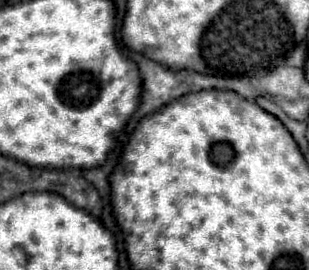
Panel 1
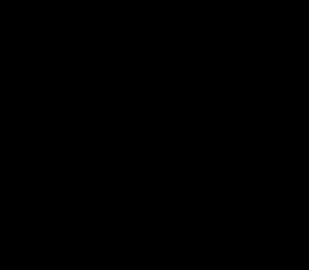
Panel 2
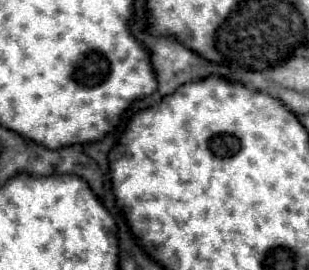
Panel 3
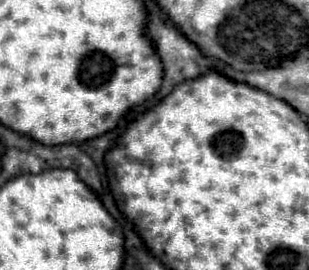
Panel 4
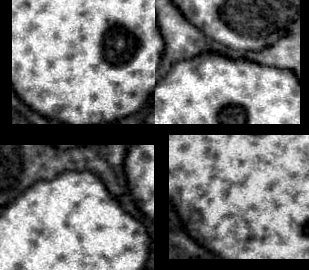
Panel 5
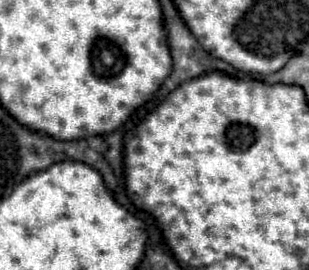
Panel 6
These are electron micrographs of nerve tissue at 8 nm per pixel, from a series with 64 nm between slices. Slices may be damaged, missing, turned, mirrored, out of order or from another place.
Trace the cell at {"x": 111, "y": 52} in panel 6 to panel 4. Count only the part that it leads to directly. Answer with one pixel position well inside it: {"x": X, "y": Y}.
{"x": 62, "y": 57}

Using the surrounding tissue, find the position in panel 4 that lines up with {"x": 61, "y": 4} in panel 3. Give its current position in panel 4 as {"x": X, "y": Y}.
{"x": 61, "y": 5}

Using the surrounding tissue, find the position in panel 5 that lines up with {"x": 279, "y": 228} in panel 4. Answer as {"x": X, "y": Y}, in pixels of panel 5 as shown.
{"x": 307, "y": 201}

